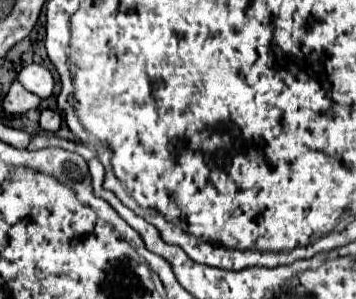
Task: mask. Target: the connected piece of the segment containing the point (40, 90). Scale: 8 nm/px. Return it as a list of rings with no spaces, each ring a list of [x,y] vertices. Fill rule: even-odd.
[[[28,65],[18,73],[18,81],[40,99],[48,99],[54,91],[52,73],[42,65]]]

